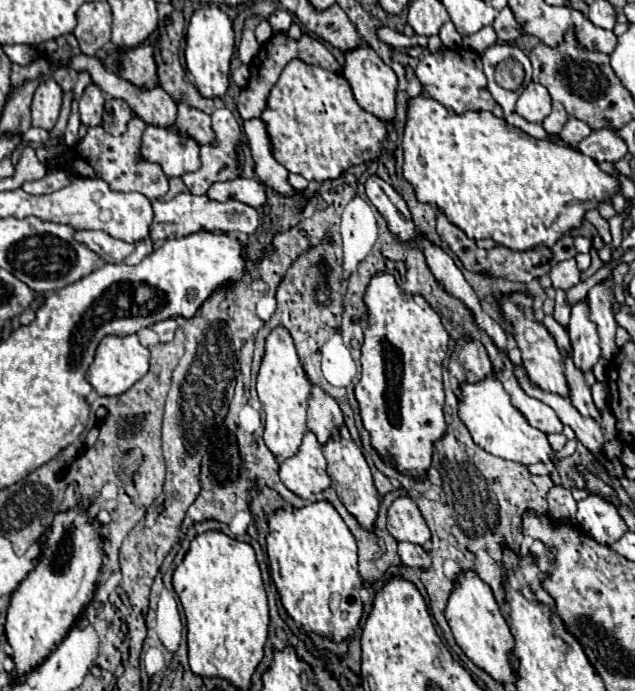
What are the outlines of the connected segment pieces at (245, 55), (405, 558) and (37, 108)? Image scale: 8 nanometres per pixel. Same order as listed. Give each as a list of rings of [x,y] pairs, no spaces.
[[[251,17],[247,19],[247,25],[245,25],[245,33],[243,33],[243,39],[241,39],[241,47],[239,47],[239,57],[243,63],[249,63],[257,53],[259,53],[259,43],[253,35],[253,29],[255,25],[259,23],[261,19],[259,17]]]
[[[399,543],[399,557],[403,565],[407,567],[419,567],[419,569],[429,569],[431,567],[431,557],[429,553],[413,543]]]
[[[45,79],[33,97],[31,103],[31,115],[33,115],[33,127],[41,129],[53,129],[61,111],[61,87],[53,79]]]

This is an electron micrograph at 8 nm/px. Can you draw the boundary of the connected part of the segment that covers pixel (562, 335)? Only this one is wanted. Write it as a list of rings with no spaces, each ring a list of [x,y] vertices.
[[[547,315],[545,319],[543,319],[543,325],[547,327],[547,331],[553,335],[553,339],[555,339],[555,343],[557,343],[557,347],[559,347],[559,351],[561,353],[571,353],[571,347],[569,347],[569,335],[567,335],[567,331],[551,317],[551,315]]]

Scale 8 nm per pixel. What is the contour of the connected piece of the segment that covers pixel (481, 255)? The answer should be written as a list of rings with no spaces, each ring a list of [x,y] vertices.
[[[443,213],[437,217],[437,233],[443,237],[443,241],[451,247],[451,251],[463,261],[463,265],[469,269],[469,271],[487,271],[495,277],[509,277],[511,281],[525,281],[529,283],[531,279],[535,277],[543,277],[551,271],[553,265],[557,265],[559,261],[565,261],[565,259],[571,259],[575,257],[575,247],[573,247],[573,237],[571,235],[565,235],[561,237],[551,249],[547,247],[537,247],[537,249],[531,249],[531,251],[525,251],[525,253],[519,253],[519,251],[511,251],[511,249],[503,249],[503,251],[485,251],[485,249],[479,249],[475,245],[473,239],[469,239],[457,225],[453,225]]]

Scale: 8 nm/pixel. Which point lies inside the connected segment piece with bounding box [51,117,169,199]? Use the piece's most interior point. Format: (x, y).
(116, 159)

